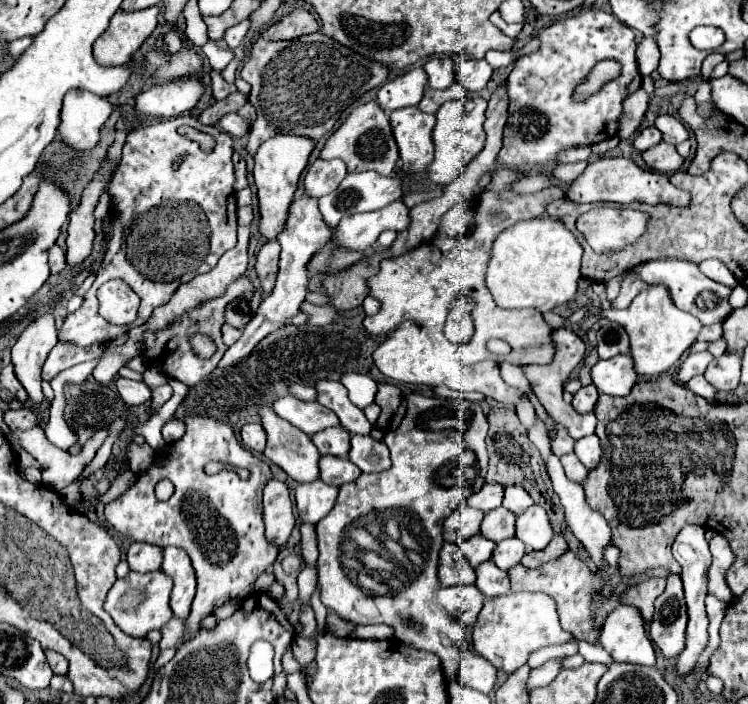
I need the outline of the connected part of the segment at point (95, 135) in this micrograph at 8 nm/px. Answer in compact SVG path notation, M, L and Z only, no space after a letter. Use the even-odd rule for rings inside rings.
M70 90L62 106L62 142L80 154L92 152L100 142L100 128L112 112L114 106L108 100L86 90Z

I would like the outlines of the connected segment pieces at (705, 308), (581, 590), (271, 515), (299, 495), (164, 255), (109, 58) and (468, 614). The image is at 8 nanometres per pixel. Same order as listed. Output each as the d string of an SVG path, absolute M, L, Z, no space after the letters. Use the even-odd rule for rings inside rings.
M652 260L652 262L646 262L646 264L638 266L634 270L634 274L640 280L650 282L650 284L656 284L656 282L666 284L670 288L674 304L680 310L696 316L702 322L702 326L724 322L726 316L732 312L732 306L728 302L728 298L732 294L732 288L728 288L728 286L724 286L720 282L714 282L708 276L704 276L694 262L684 262L684 260Z
M564 552L556 560L550 560L538 568L526 568L522 564L516 564L508 570L512 592L544 592L552 596L558 608L560 626L576 636L576 640L586 640L590 644L598 644L598 628L596 628L596 614L594 614L594 596L600 592L602 582L598 574L590 572L590 568L576 558L574 552Z
M270 480L264 488L264 524L266 538L274 546L286 544L296 524L288 486L278 480Z
M314 480L308 484L298 484L296 488L296 508L302 522L316 524L326 516L336 502L338 488L324 484L322 480Z
M178 116L172 120L152 122L126 136L126 144L122 150L122 162L108 188L110 214L102 224L102 232L104 236L108 236L106 252L104 252L100 270L96 272L96 280L92 288L86 292L82 306L64 318L64 324L58 332L58 342L74 344L80 348L90 348L94 344L106 344L134 326L142 326L150 318L154 308L164 306L174 296L180 284L192 280L194 276L210 272L220 260L220 256L226 250L236 246L236 198L234 198L234 188L232 188L236 178L234 178L232 154L234 154L232 138L216 126L202 126L194 116ZM180 126L192 126L198 132L210 134L216 140L214 150L204 152L198 142L180 136L178 134ZM112 278L124 280L142 300L140 316L132 324L114 326L98 314L96 290Z
M160 6L144 10L118 10L108 30L94 44L94 58L106 66L120 66L144 44L158 24Z
M474 584L440 588L436 598L454 618L460 620L462 626L472 626L484 604L484 596Z

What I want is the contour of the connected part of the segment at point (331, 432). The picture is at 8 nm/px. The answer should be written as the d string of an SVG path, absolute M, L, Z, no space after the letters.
M334 426L328 430L320 430L316 436L312 436L312 442L316 444L318 452L324 454L332 454L332 456L346 456L350 450L350 432Z

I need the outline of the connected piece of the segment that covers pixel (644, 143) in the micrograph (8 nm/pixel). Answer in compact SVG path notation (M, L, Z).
M648 126L648 128L640 130L640 134L638 134L636 140L634 140L634 146L636 146L640 152L644 152L644 150L652 148L654 144L658 144L660 140L662 140L662 132L660 132L656 126Z

